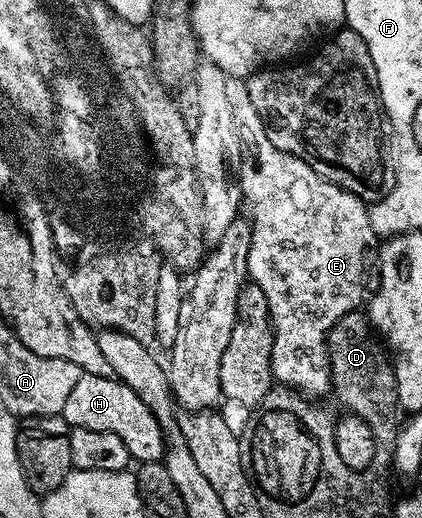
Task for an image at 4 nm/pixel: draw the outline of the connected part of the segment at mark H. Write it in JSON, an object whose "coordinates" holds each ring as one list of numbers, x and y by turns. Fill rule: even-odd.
{"coordinates":[[81,375,78,384,74,386,69,397,66,398,66,407,62,414,64,422,72,429,89,429,90,431,110,431,126,443,132,461,143,463,145,461,158,461,163,458,165,451,164,433,160,430,158,419,130,391,130,387,115,376]]}

